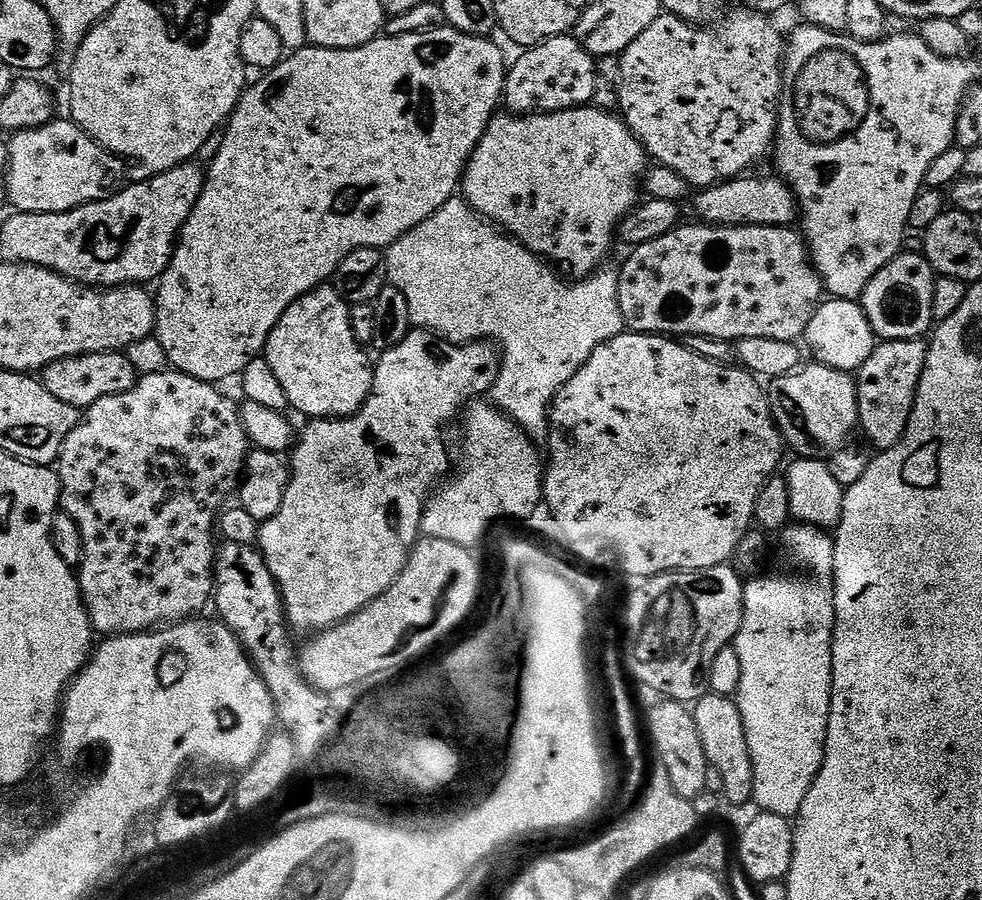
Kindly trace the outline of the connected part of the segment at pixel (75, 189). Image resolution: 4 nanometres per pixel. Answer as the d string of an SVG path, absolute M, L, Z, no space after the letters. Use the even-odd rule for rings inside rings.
M53 119L51 124L44 124L41 128L27 128L25 132L15 133L8 140L7 203L13 204L16 212L69 212L81 208L84 204L111 200L125 187L125 161L107 152L97 140L91 140L71 119L60 119Z

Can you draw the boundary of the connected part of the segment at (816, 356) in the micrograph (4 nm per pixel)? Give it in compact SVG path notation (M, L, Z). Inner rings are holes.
M828 298L817 305L815 314L807 323L802 337L805 351L815 363L830 366L839 372L854 374L865 364L878 343L875 332L869 326L864 308L857 301Z

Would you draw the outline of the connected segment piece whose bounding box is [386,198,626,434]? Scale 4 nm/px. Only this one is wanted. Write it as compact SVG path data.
M463 198L448 200L434 214L430 214L430 218L426 218L426 222L414 226L414 230L402 234L402 238L398 238L393 244L389 244L386 249L386 259L391 287L397 288L402 294L402 298L406 298L406 306L410 306L413 329L432 332L437 338L457 346L473 342L495 341L501 355L500 373L495 384L492 385L491 403L499 408L505 416L512 419L514 423L519 424L528 434L533 434L532 432L547 433L548 409L552 407L552 400L562 390L562 386L566 386L566 382L570 382L570 378L574 378L574 374L578 374L578 370L582 370L586 358L590 358L590 354L594 354L594 350L598 350L598 346L602 346L610 338L620 335L626 328L622 318L622 310L618 306L618 275L615 271L597 270L592 275L585 276L582 280L569 282L557 275L539 256L534 255L530 250L526 250L517 240L505 234L495 224L480 217L468 204L467 200Z

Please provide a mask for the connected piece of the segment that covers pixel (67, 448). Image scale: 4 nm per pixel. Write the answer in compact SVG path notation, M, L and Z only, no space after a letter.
M167 370L168 372L152 372L149 376L141 375L136 381L136 385L130 390L126 390L126 394L114 394L110 398L102 398L98 402L91 404L88 409L83 413L82 419L78 426L74 426L74 430L70 430L70 434L66 438L66 442L62 442L62 450L60 451L60 459L58 461L58 471L60 474L60 508L63 515L69 516L70 519L78 526L80 536L84 539L84 552L80 559L80 567L78 569L78 579L80 582L80 597L84 599L84 609L88 611L88 617L92 623L93 629L97 633L101 632L101 637L107 638L110 636L125 636L131 632L151 632L161 626L169 624L178 624L181 620L187 620L195 617L204 607L209 607L210 601L214 596L213 585L213 561L217 556L217 549L212 548L212 532L214 536L214 525L218 520L218 513L221 511L220 503L227 498L228 495L237 491L238 485L241 483L244 474L244 465L248 459L250 445L244 427L240 422L240 410L237 401L232 401L230 397L223 396L219 392L215 383L207 380L199 380L193 376L187 376L184 372L177 372L175 370Z

